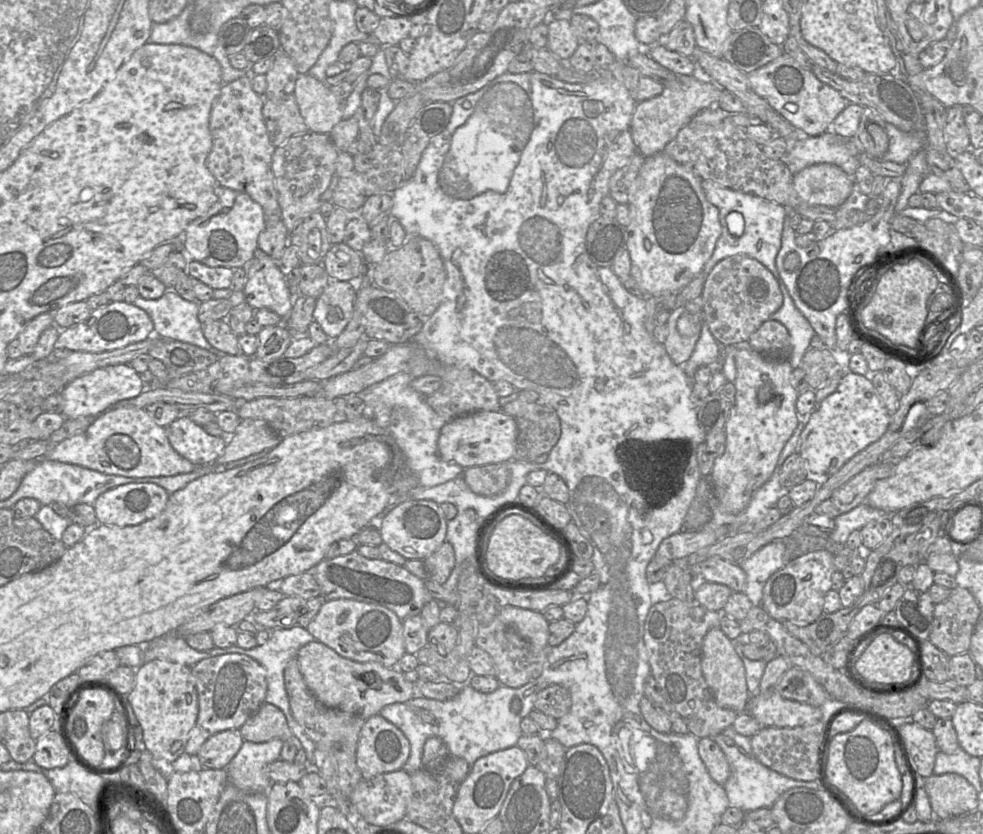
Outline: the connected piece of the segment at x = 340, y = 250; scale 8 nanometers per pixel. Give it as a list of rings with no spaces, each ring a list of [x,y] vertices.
[[[343,242],[332,244],[323,260],[323,267],[331,280],[357,280],[363,273],[364,260],[360,252]]]

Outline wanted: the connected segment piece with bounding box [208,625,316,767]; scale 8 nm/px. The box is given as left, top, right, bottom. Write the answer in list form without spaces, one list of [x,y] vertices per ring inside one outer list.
[[[296,625],[292,628],[270,628],[270,629],[273,629],[271,637],[263,645],[257,645],[256,647],[251,649],[241,648],[237,645],[231,646],[229,648],[213,647],[208,652],[210,653],[211,657],[228,653],[243,654],[253,658],[264,667],[264,669],[266,670],[266,681],[267,681],[267,692],[265,696],[265,703],[277,706],[284,713],[289,729],[291,730],[292,734],[299,740],[300,746],[306,753],[308,765],[312,767],[314,760],[315,744],[305,734],[303,728],[299,725],[299,723],[293,718],[291,714],[289,700],[284,685],[284,670],[287,663],[292,658],[297,657],[298,651],[303,645],[316,639],[314,638],[313,635],[309,633],[309,631],[306,628],[301,627],[299,625]]]

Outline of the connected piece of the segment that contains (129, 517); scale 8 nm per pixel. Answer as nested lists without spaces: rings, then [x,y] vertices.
[[[131,483],[100,494],[92,505],[97,524],[126,527],[138,525],[160,514],[169,493],[152,483]]]

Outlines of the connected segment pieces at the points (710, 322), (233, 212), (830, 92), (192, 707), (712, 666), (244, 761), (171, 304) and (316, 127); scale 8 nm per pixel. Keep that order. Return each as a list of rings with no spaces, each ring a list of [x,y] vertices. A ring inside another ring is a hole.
[[[733,255],[719,261],[708,274],[701,295],[703,320],[722,346],[747,344],[754,333],[783,304],[783,296],[773,274],[759,261]]]
[[[218,183],[215,192],[217,202],[184,229],[182,251],[191,260],[209,267],[248,267],[258,250],[258,237],[266,226],[264,210],[246,193],[221,187]]]
[[[785,53],[747,76],[753,91],[764,98],[783,118],[794,126],[796,131],[804,136],[820,136],[830,130],[830,125],[835,118],[850,104],[838,91],[821,82],[811,72],[811,69],[803,68]],[[787,103],[797,105],[797,112],[789,112],[785,107]]]
[[[146,660],[135,670],[135,685],[129,694],[124,694],[143,730],[145,749],[153,757],[160,757],[169,762],[176,761],[184,752],[189,734],[198,717],[198,694],[191,667],[167,660]]]
[[[712,628],[705,635],[701,650],[701,669],[716,703],[737,713],[746,711],[750,693],[747,689],[744,664],[734,649],[734,642],[720,628]]]
[[[279,738],[263,743],[244,741],[226,768],[228,783],[245,792],[267,793],[272,784],[268,765],[280,759],[283,743]]]
[[[167,289],[158,299],[139,296],[133,304],[150,316],[156,337],[201,347],[218,358],[227,355],[211,346],[203,335],[203,324],[198,319],[199,304],[183,299],[173,289]]]
[[[300,74],[294,89],[296,103],[309,131],[330,134],[332,129],[343,120],[344,103],[332,93],[331,88],[309,74]]]

